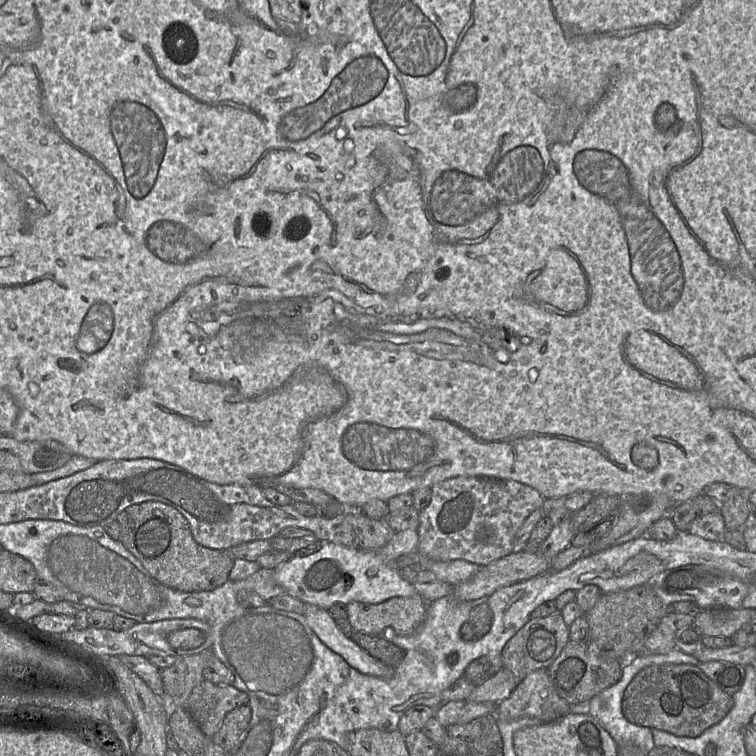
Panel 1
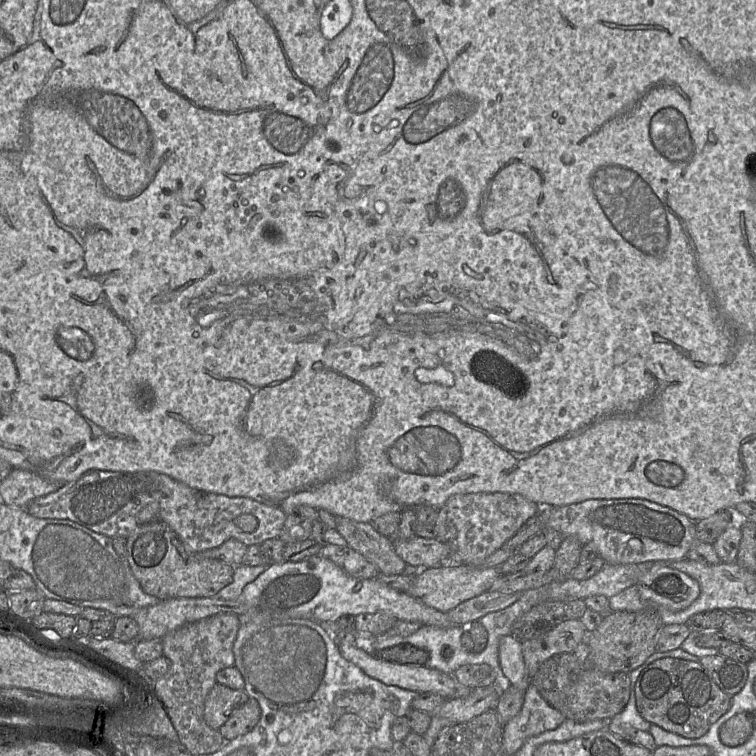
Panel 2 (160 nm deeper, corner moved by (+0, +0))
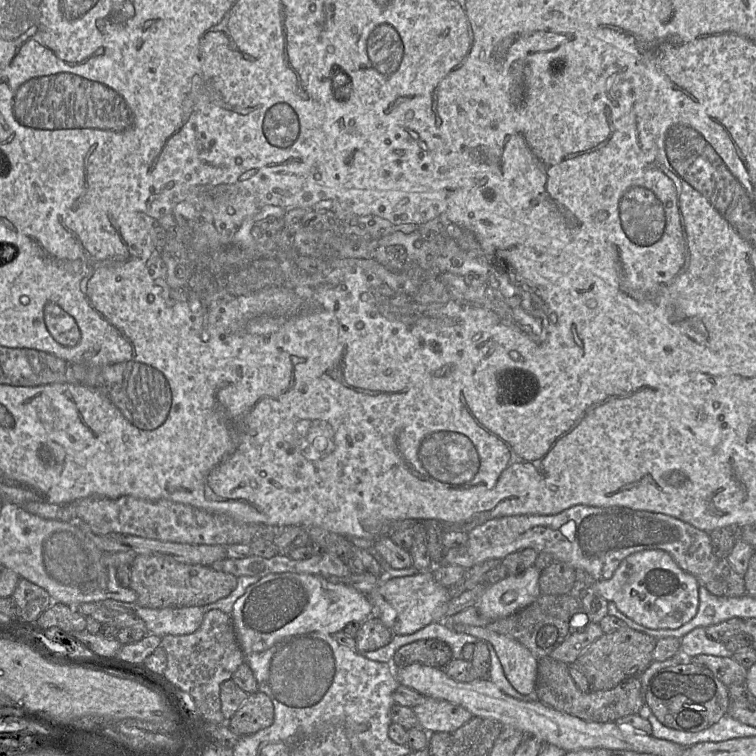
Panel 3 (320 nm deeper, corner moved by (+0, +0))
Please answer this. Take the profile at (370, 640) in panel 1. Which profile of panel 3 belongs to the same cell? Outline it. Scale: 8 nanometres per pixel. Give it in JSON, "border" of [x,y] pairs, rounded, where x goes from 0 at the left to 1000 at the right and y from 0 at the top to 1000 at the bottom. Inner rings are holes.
{"border":[[[581,845],[552,847],[529,856],[521,865],[517,878],[521,884],[546,877],[587,884],[598,870],[595,854]]]}

